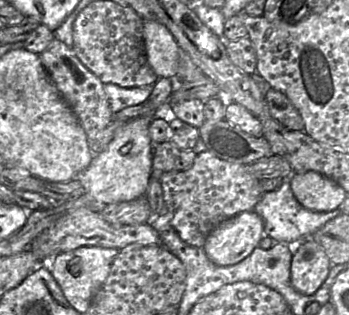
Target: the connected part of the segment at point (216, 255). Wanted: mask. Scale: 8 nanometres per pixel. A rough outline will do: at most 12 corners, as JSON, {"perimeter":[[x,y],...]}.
{"perimeter":[[243,211],[217,225],[202,248],[228,266],[250,255],[263,219]]}

